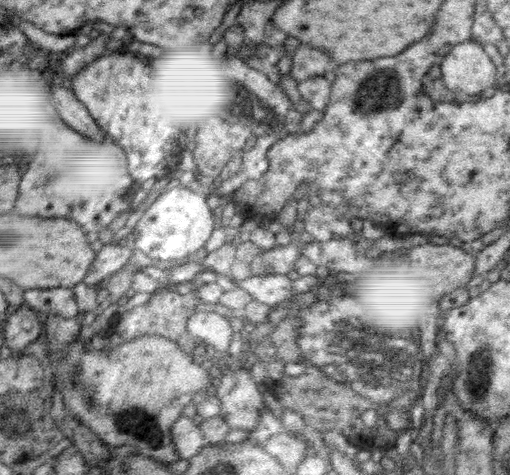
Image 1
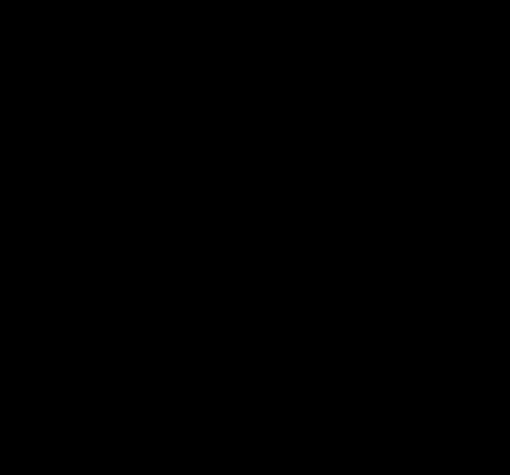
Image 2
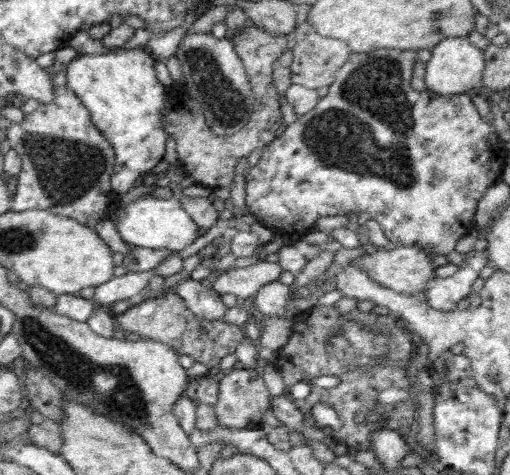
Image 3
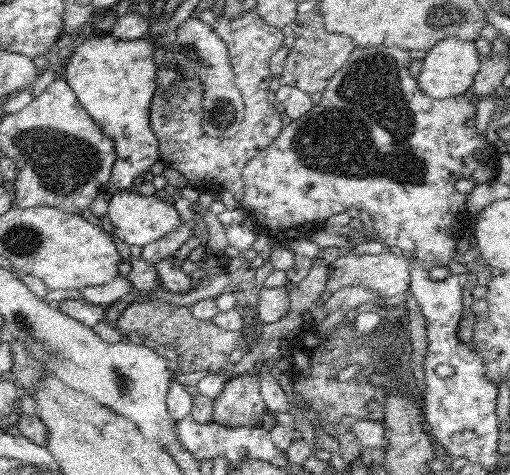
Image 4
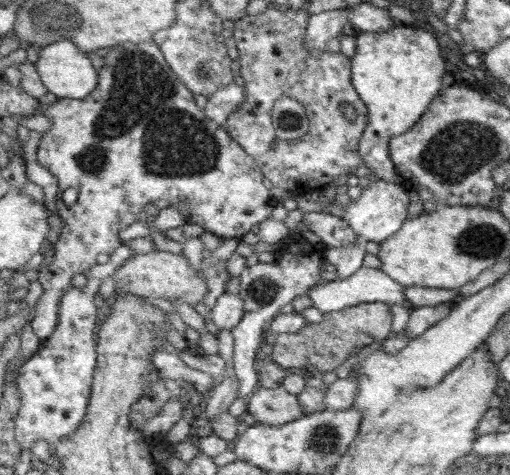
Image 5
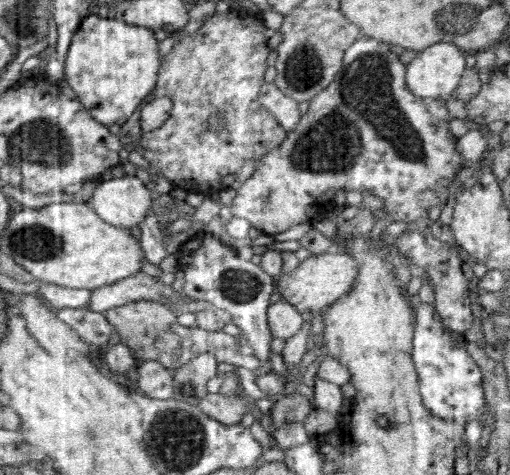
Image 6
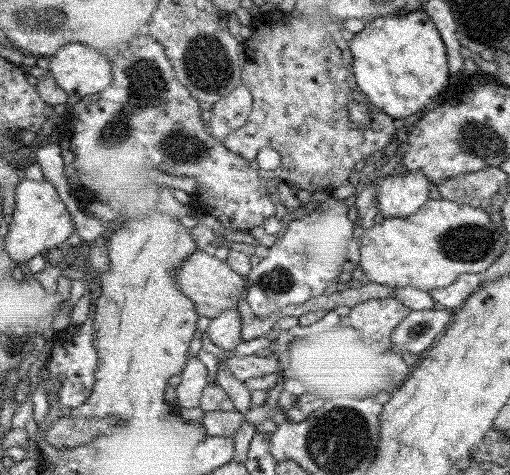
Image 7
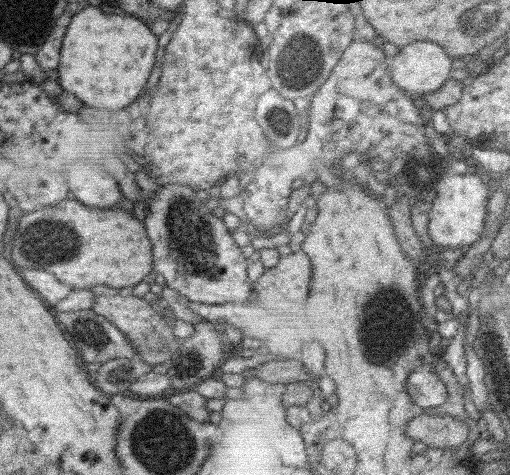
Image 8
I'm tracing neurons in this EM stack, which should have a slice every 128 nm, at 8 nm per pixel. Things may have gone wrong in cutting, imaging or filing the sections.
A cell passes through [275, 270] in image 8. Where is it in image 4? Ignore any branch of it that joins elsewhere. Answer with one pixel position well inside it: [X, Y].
[389, 275]

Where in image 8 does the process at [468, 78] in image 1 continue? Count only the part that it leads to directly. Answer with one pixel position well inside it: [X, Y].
[421, 68]

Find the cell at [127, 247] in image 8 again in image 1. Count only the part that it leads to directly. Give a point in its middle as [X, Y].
[38, 253]

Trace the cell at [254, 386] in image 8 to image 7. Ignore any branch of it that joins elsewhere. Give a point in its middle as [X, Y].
[212, 453]

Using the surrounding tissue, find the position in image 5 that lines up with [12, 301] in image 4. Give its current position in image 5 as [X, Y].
[497, 301]

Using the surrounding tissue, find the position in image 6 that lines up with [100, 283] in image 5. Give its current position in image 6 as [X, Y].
[409, 283]

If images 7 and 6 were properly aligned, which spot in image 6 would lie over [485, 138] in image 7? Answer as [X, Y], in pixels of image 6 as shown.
[24, 138]

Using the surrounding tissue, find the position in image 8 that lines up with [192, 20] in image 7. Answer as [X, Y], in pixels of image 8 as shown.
[317, 20]

